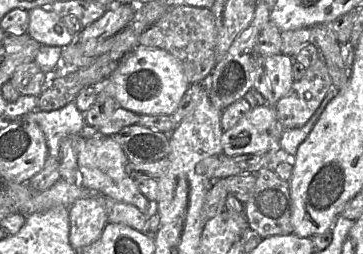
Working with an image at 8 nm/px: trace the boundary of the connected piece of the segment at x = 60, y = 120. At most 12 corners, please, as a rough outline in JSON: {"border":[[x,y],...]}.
{"border":[[74,101],[25,115],[46,137],[57,159],[67,136],[80,136],[86,121]]}

